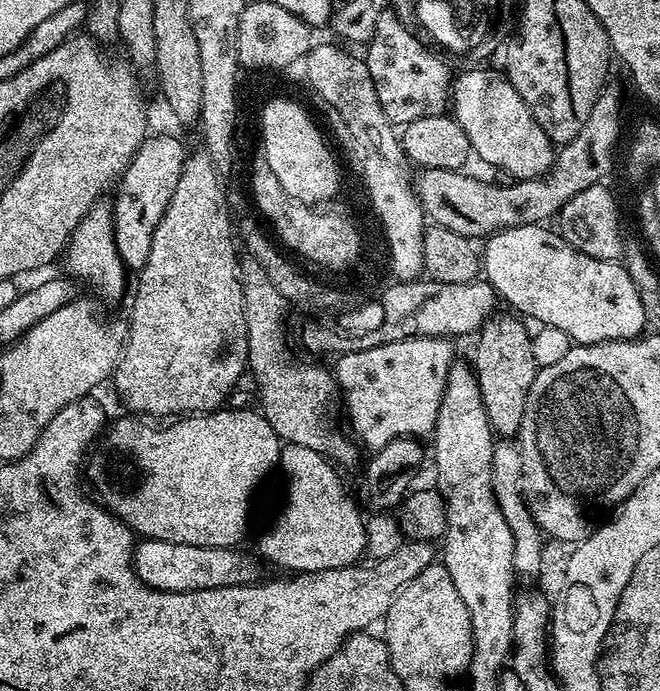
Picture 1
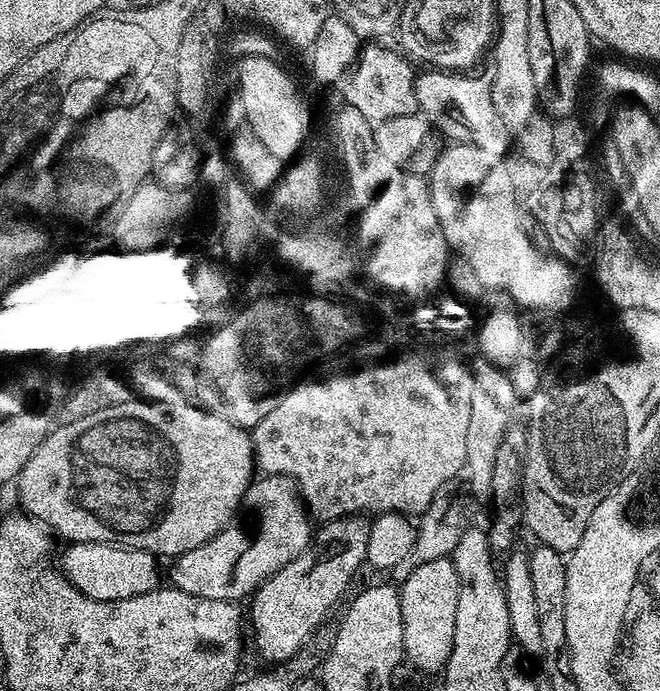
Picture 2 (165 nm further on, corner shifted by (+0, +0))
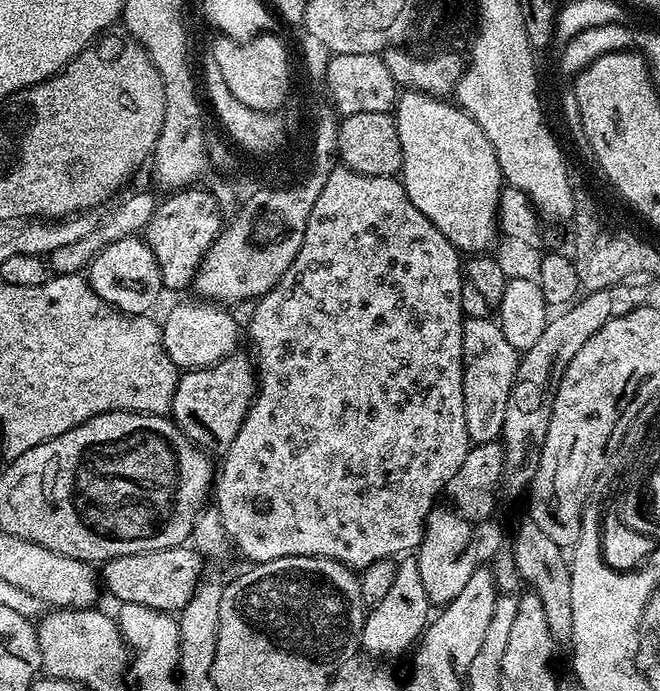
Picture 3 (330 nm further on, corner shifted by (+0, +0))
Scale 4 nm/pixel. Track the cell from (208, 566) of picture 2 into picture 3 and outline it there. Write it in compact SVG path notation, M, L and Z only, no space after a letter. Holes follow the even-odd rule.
M191 546L126 554L107 561L102 568L102 584L120 604L150 606L159 612L179 613L190 602L205 575L205 557ZM204 572L204 573L203 573Z

